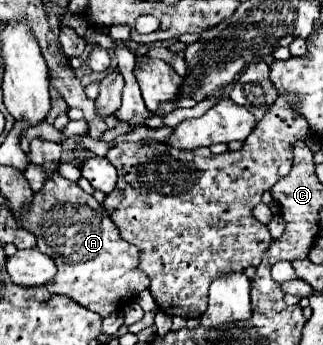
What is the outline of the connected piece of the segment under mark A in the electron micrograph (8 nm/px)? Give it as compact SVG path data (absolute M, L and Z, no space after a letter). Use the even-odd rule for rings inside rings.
M60 173L34 193L26 221L18 223L36 235L38 249L50 255L58 267L52 281L46 283L50 293L68 295L100 317L118 311L150 285L148 277L138 269L140 249L120 237L116 223L92 195L84 193L78 183L60 177Z

